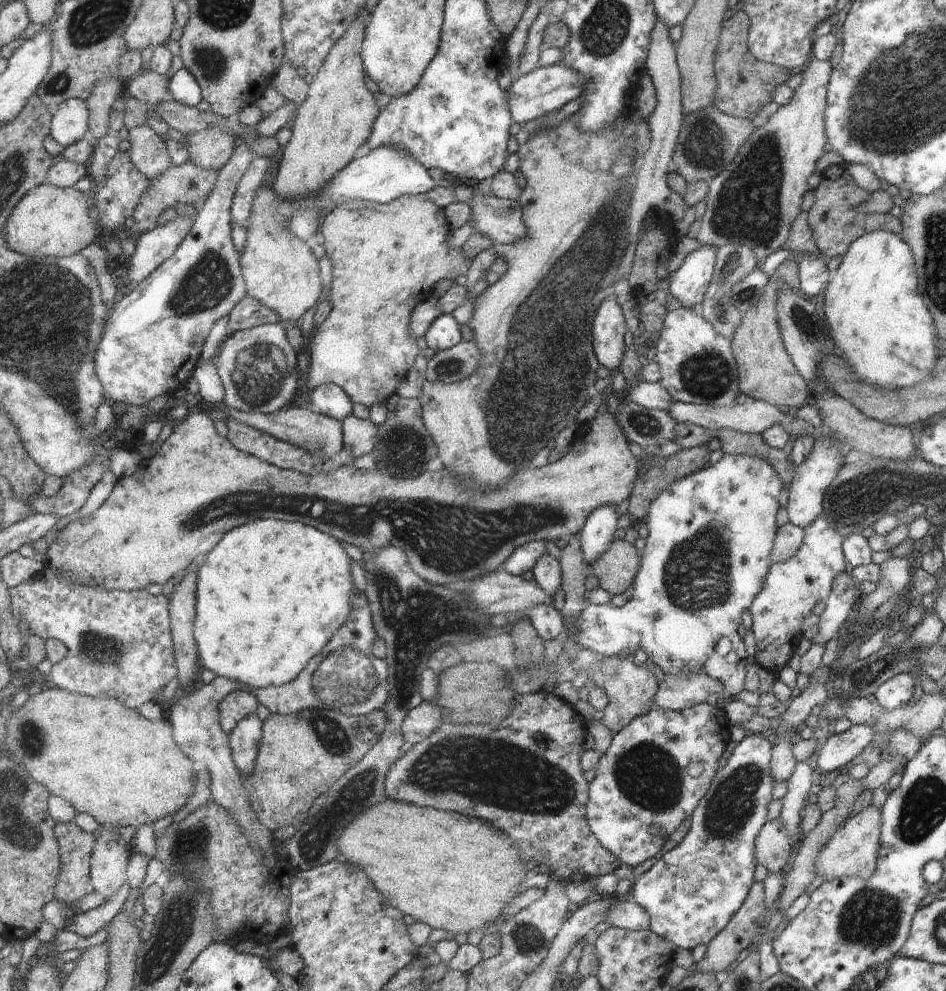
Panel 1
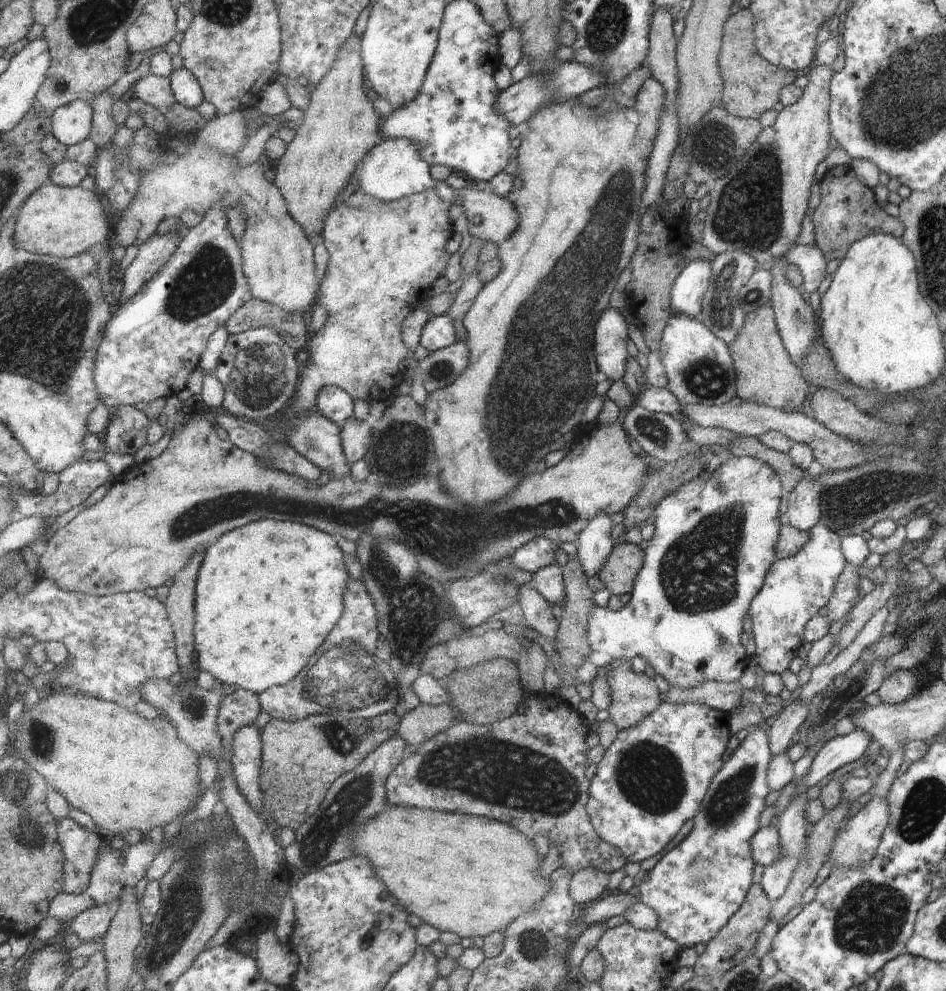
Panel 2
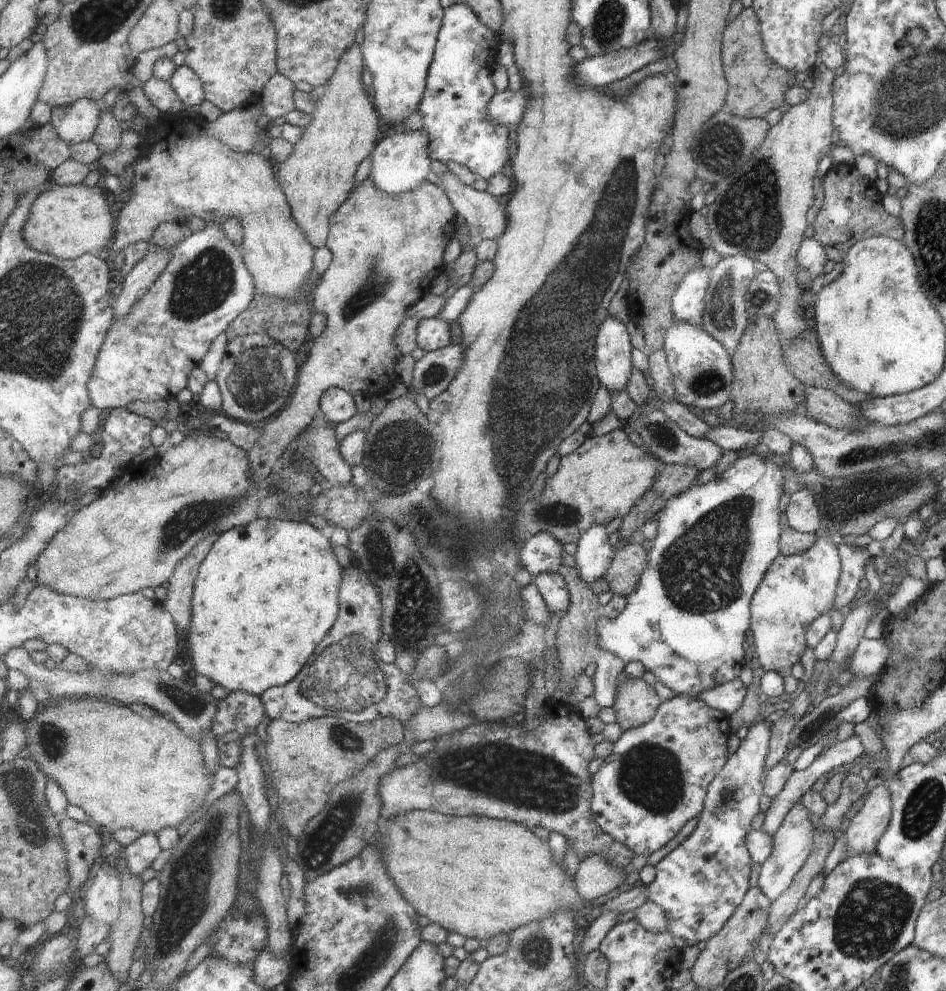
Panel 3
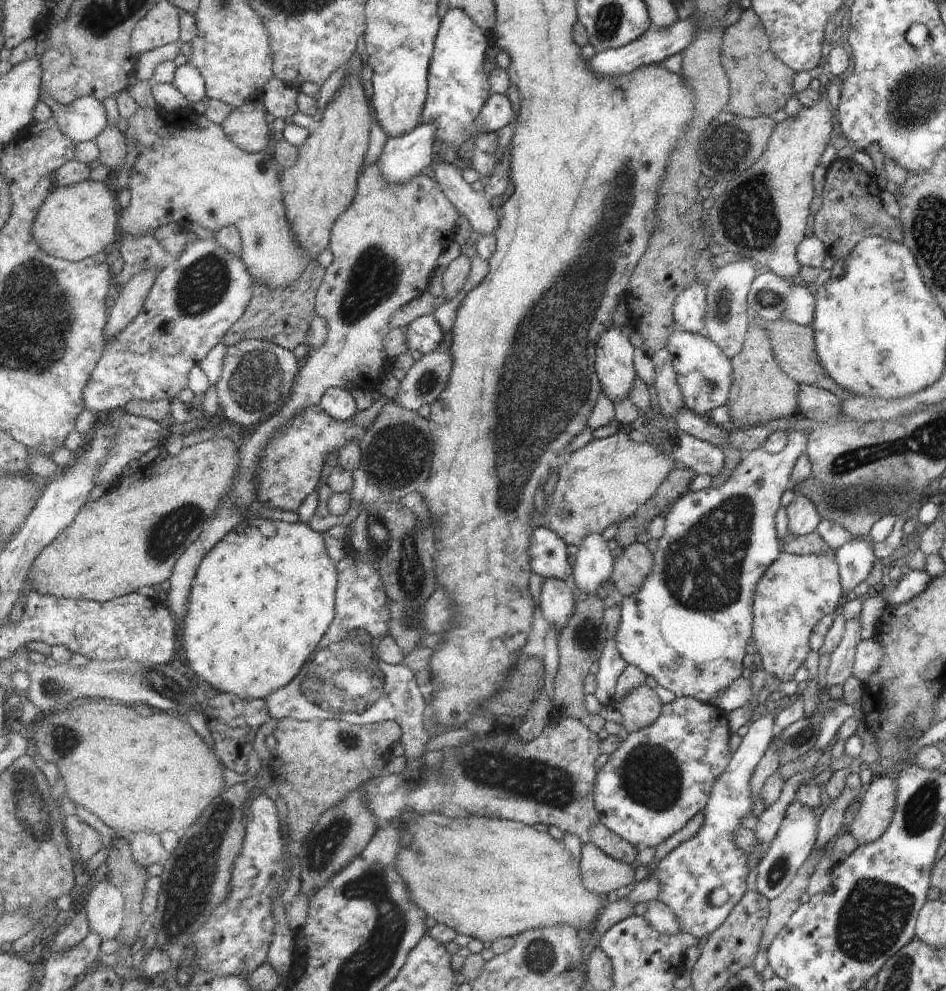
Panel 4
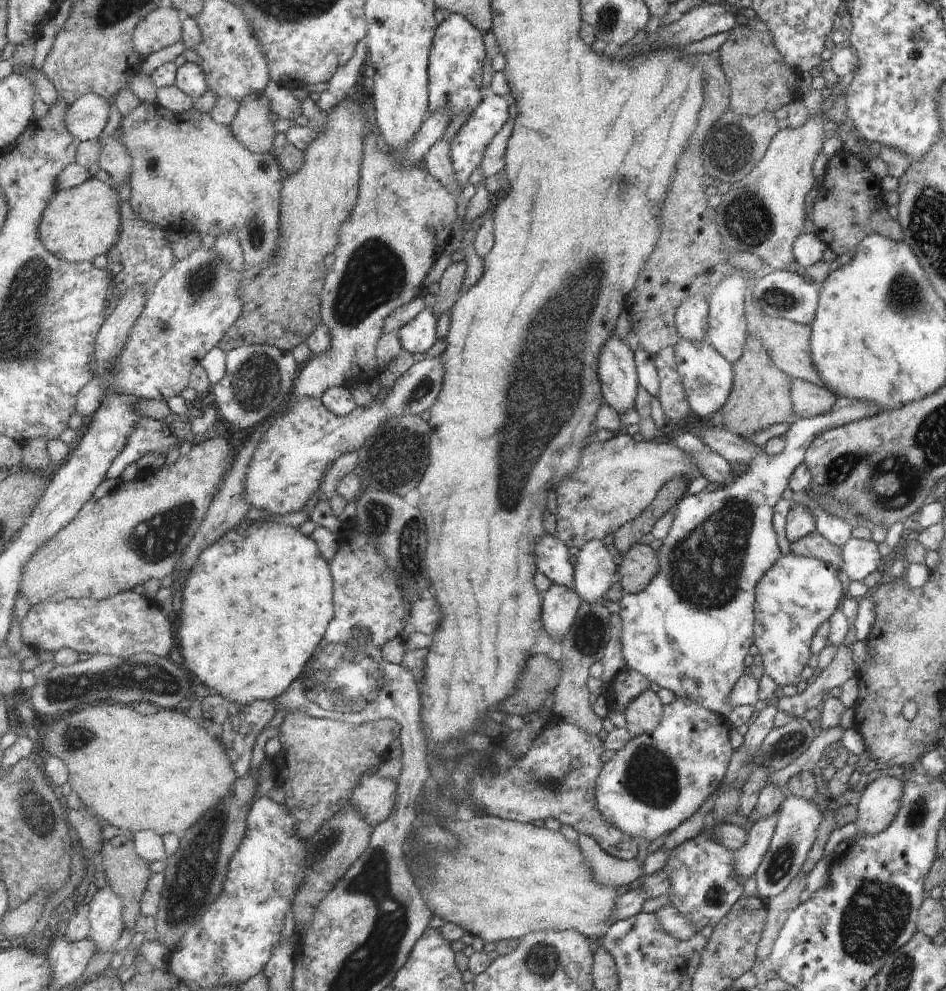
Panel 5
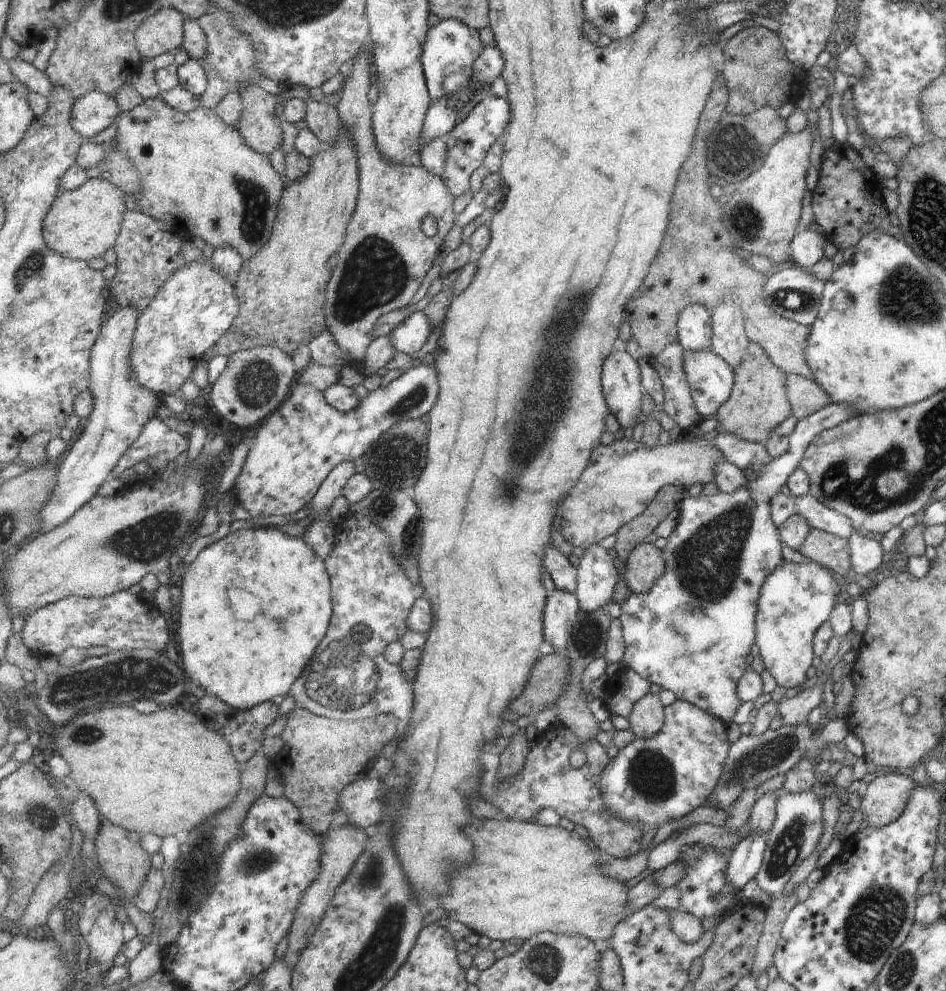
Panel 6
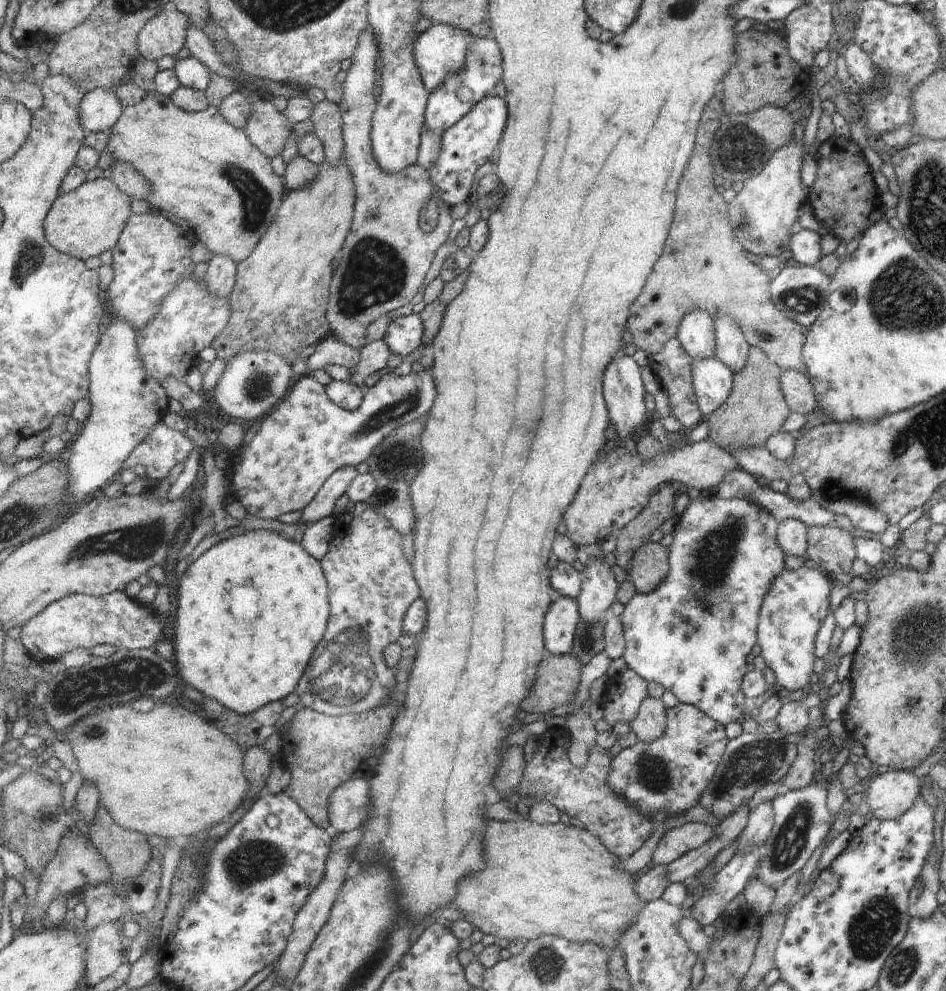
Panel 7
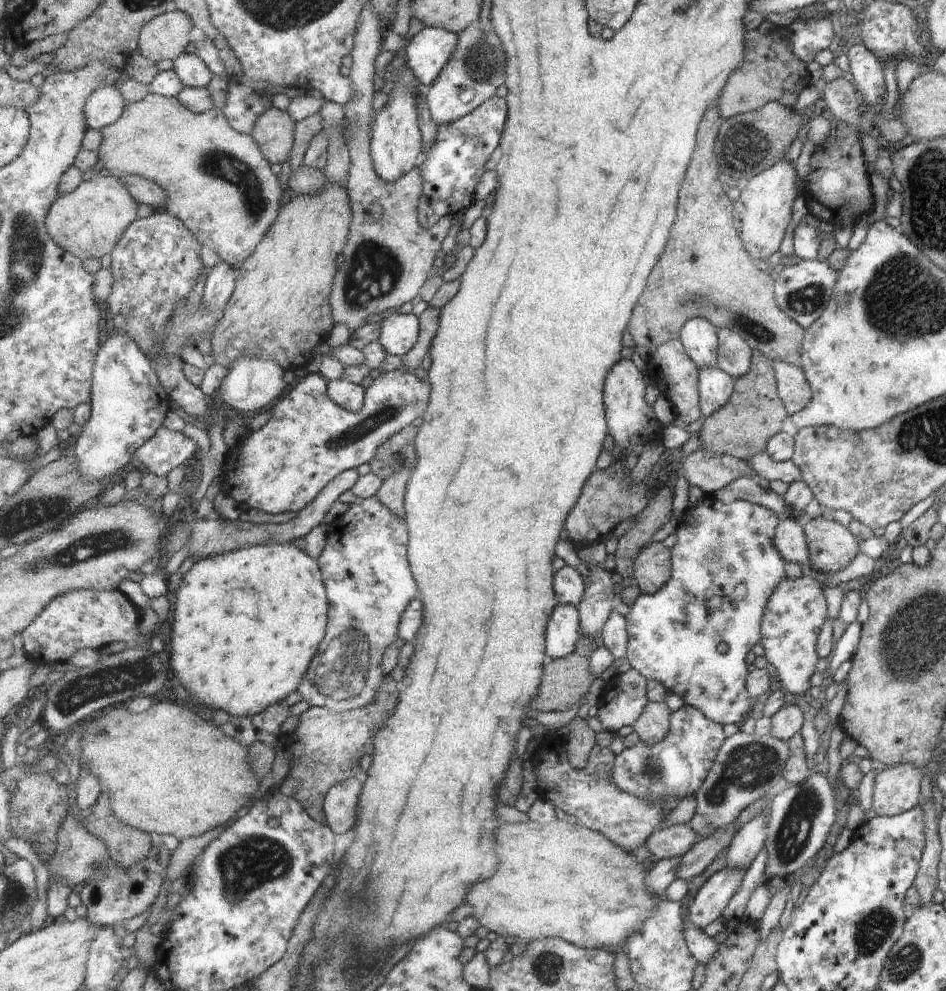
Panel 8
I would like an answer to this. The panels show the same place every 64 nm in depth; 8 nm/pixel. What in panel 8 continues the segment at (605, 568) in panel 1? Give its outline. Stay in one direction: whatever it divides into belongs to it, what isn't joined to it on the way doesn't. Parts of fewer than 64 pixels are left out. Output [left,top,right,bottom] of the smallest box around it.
[634,542,672,595]

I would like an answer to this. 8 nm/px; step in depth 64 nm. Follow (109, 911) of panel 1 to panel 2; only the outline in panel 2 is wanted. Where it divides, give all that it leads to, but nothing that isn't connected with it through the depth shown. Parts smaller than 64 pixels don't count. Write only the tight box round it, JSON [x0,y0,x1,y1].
[69,898,121,943]

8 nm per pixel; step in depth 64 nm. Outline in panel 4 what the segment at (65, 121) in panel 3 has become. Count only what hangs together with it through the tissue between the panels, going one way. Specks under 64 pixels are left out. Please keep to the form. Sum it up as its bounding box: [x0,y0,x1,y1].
[42,92,107,144]

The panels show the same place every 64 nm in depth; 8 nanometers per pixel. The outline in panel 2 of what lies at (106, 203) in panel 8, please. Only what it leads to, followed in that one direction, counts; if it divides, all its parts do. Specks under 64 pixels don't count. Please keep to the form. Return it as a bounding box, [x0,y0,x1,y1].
[13,182,112,259]

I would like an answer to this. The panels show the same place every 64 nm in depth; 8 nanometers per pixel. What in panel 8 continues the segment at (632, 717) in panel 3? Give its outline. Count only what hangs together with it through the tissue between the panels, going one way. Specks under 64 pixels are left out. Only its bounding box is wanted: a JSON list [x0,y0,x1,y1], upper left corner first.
[633,701,672,745]

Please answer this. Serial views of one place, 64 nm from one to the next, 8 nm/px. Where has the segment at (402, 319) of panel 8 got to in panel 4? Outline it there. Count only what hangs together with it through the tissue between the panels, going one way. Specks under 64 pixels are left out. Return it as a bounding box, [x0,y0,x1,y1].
[409,314,445,355]

